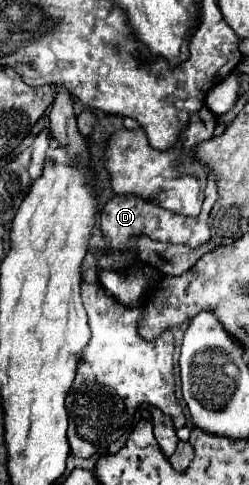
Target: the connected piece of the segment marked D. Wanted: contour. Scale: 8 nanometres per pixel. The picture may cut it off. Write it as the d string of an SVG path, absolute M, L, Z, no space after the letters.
M209 172L207 176L207 185L204 190L204 201L202 205L202 213L198 217L184 217L184 215L176 215L172 211L166 211L162 207L152 205L150 201L144 201L140 197L130 197L130 195L116 195L114 199L110 199L101 210L100 229L104 241L108 243L108 251L112 249L120 249L120 251L128 251L132 241L140 235L148 235L150 239L162 241L162 243L188 243L190 247L198 247L202 243L206 243L210 239L210 227L208 227L208 215L217 199L217 178Z

